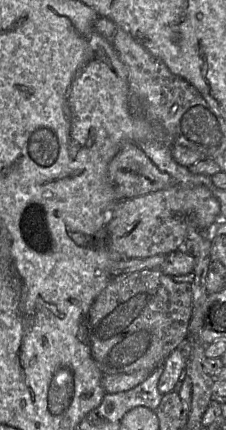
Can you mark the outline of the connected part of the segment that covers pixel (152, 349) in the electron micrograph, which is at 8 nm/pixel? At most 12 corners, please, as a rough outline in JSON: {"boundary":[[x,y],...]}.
{"boundary":[[111,277],[87,318],[104,375],[163,366],[186,338],[192,284]]}

